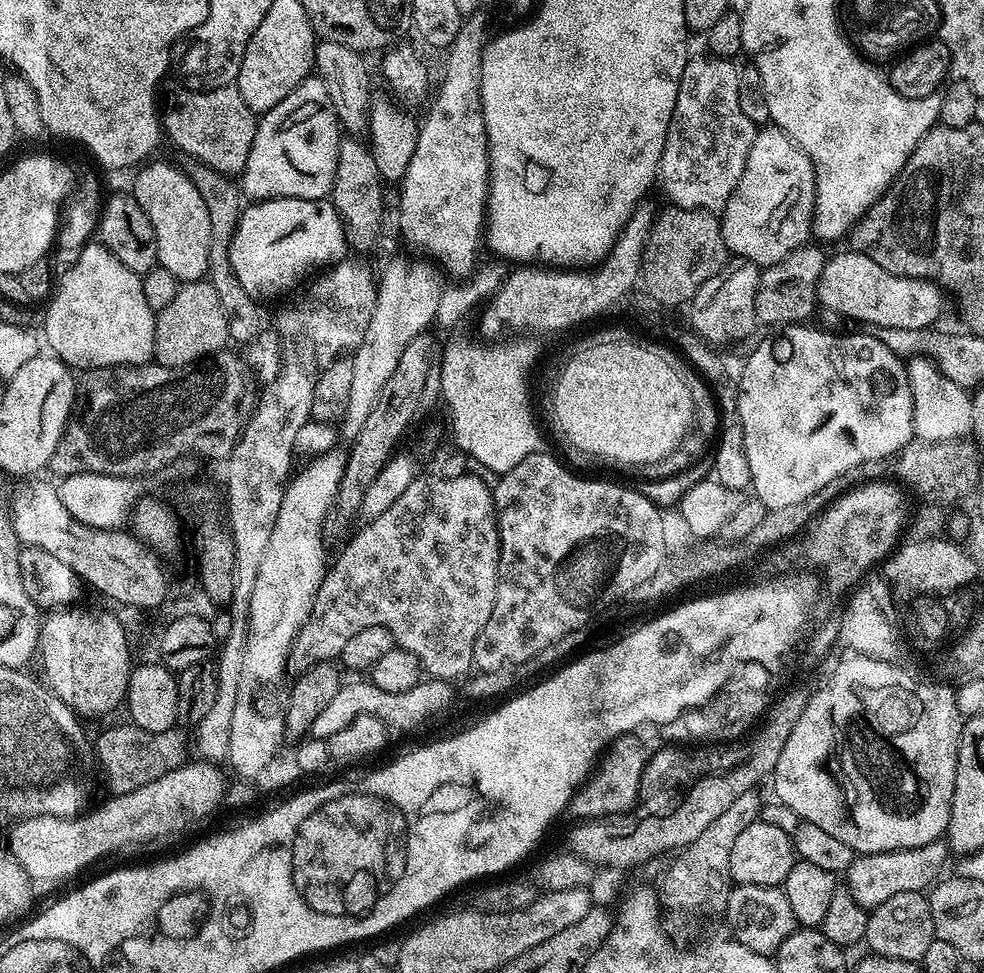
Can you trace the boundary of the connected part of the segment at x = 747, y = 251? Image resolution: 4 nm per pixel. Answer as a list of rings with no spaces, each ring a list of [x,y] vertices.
[[[761,127],[750,146],[742,178],[738,178],[738,186],[734,186],[730,198],[724,202],[722,215],[719,217],[722,238],[729,253],[742,260],[751,260],[757,266],[778,262],[786,258],[786,254],[809,243],[815,211],[816,175],[812,169],[812,159],[781,128]]]

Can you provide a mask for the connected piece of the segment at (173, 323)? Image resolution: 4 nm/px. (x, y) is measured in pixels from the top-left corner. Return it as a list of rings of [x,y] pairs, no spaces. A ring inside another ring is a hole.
[[[207,280],[187,281],[179,287],[176,296],[157,313],[155,324],[155,359],[168,368],[190,368],[204,356],[218,351],[231,337],[231,324],[222,298]]]

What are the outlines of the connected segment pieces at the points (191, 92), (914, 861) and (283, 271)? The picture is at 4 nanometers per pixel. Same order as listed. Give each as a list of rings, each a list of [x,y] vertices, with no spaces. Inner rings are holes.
[[[208,86],[205,92],[196,88],[180,88],[162,104],[162,128],[184,152],[197,161],[211,164],[217,172],[232,178],[243,172],[258,123],[257,113],[242,102],[242,94],[234,86]]]
[[[943,839],[921,848],[905,848],[899,852],[865,852],[857,855],[848,867],[846,887],[858,906],[871,910],[882,906],[886,898],[894,898],[894,894],[931,889],[941,875],[940,867],[947,856],[950,856],[950,849]]]
[[[331,199],[262,200],[249,203],[241,211],[230,246],[230,262],[234,266],[234,274],[238,274],[238,282],[242,282],[253,298],[261,298],[267,292],[295,289],[299,272],[339,264],[345,259],[347,248],[350,244],[346,239],[344,221]]]

